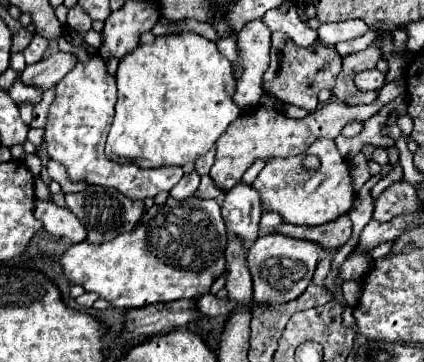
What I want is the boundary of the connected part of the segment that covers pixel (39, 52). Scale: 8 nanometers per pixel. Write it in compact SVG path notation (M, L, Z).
M35 34L35 36L33 36L33 40L29 42L29 46L23 50L27 64L35 64L35 62L39 62L39 60L45 56L47 44L49 44L49 42L47 42L47 40L43 40L43 36Z

